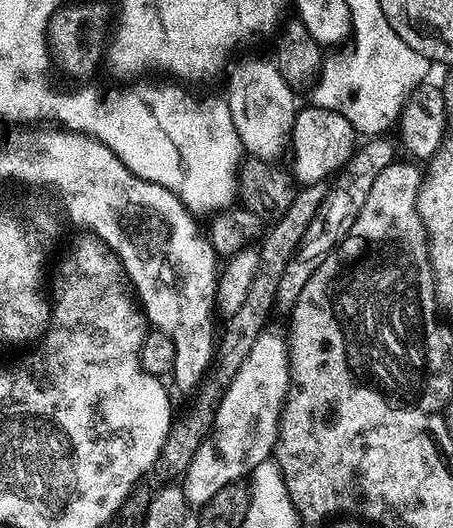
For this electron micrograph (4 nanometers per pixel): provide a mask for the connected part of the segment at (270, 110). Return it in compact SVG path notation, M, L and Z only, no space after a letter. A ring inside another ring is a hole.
M247 61L237 65L229 77L227 104L231 119L237 128L241 148L249 157L276 162L281 152L286 152L293 135L293 124L299 110L298 98L293 89L287 87L283 75L279 75L276 64L269 61Z

